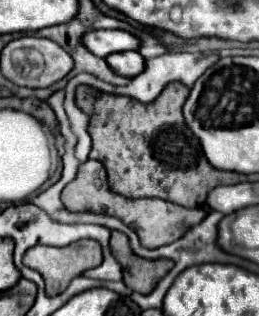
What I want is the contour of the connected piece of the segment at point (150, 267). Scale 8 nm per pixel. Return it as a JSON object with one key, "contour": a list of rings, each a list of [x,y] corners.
{"contour":[[[112,231],[110,247],[122,265],[124,283],[138,293],[150,293],[156,283],[174,267],[172,259],[142,259],[130,251],[130,241],[122,231]]]}

